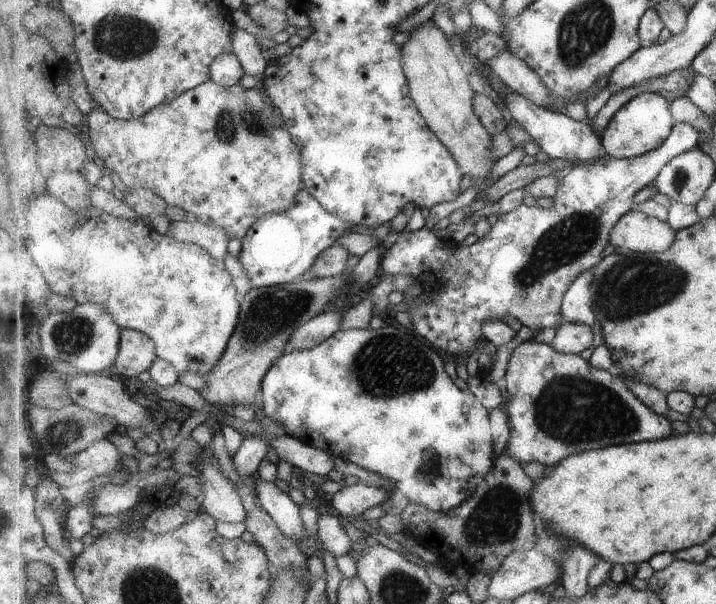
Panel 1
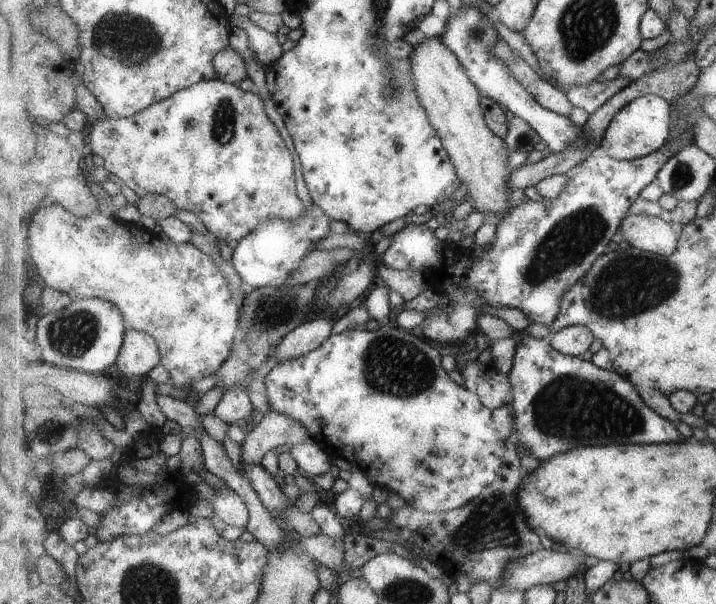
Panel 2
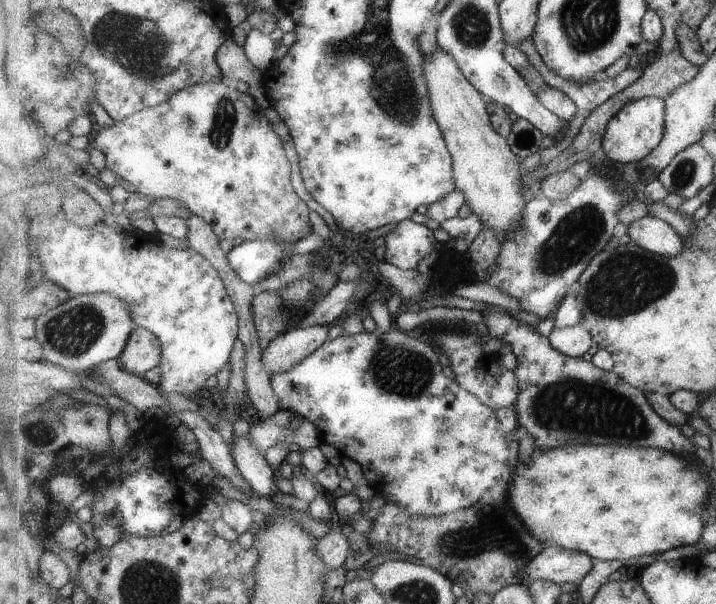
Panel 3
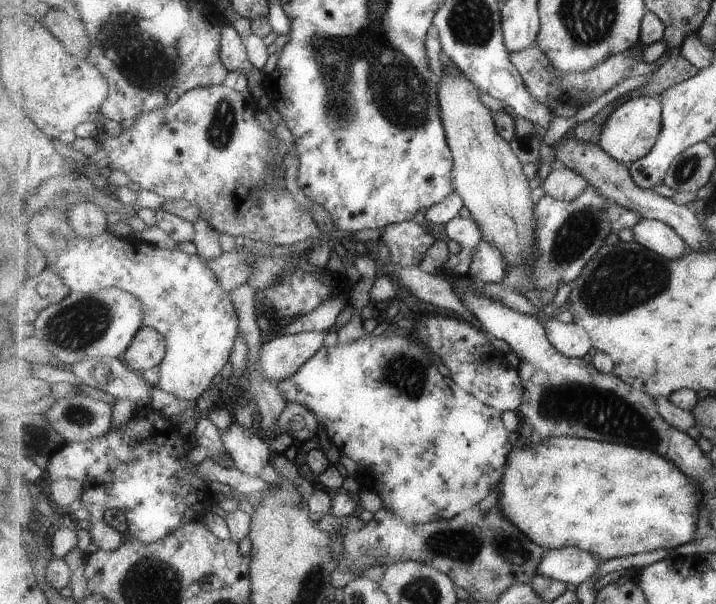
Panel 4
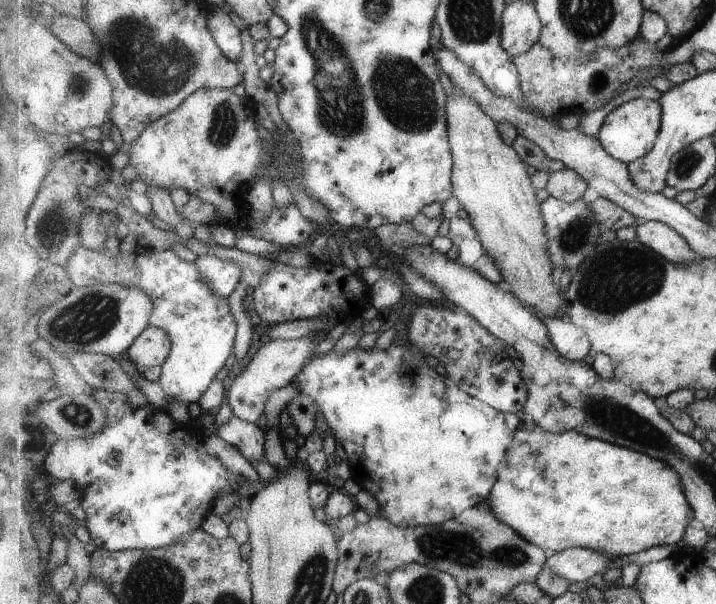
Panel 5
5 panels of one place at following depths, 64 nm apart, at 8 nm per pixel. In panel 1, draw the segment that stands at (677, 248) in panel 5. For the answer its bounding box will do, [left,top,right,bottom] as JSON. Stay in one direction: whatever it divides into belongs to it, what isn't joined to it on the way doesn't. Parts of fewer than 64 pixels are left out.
[610,208,678,254]

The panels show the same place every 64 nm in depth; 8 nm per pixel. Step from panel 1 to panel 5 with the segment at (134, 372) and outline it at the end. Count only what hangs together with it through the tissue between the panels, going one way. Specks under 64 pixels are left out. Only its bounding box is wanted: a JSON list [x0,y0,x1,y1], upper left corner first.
[125,325,172,371]

